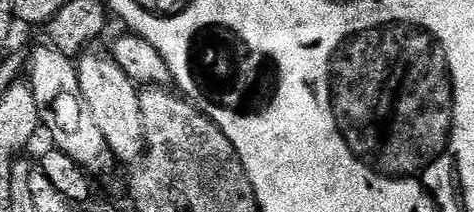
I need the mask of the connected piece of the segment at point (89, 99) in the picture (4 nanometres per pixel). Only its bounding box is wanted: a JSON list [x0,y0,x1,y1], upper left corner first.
[78,54,145,163]

